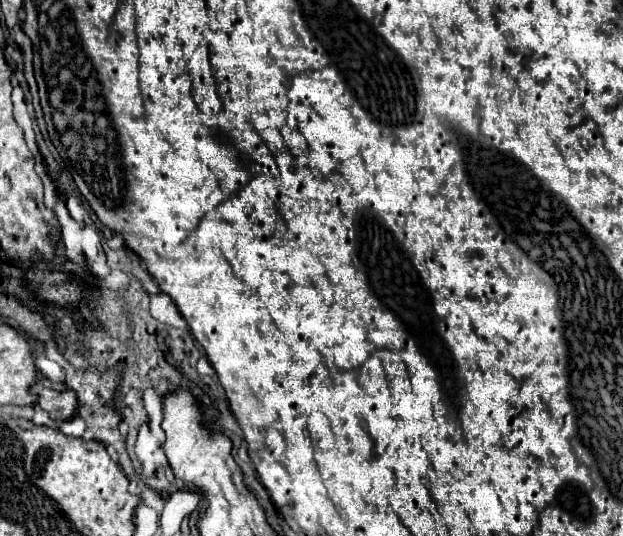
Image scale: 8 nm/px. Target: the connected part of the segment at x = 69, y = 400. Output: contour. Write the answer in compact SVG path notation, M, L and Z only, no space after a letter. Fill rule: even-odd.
M38 379L32 391L38 395L38 405L48 411L54 421L68 421L78 411L78 397L72 389L56 391L46 379Z

